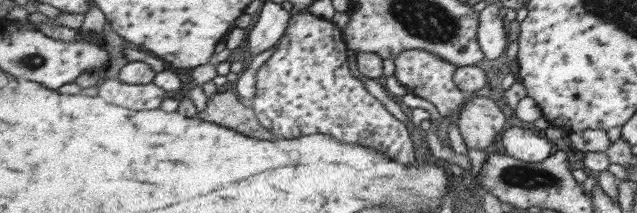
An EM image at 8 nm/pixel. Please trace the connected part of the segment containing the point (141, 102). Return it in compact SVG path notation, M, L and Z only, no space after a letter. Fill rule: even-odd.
M117 79L106 80L98 94L109 103L127 107L132 111L153 110L161 106L167 91L157 84L127 84Z

